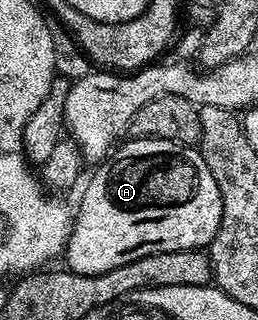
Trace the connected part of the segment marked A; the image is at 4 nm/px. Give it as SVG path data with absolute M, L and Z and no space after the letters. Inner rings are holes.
M131 137L129 141L123 141L113 153L93 167L94 175L82 194L78 210L76 206L64 251L65 265L74 274L103 274L144 256L206 248L220 228L220 188L216 188L216 180L212 172L208 172L201 150L163 138Z

